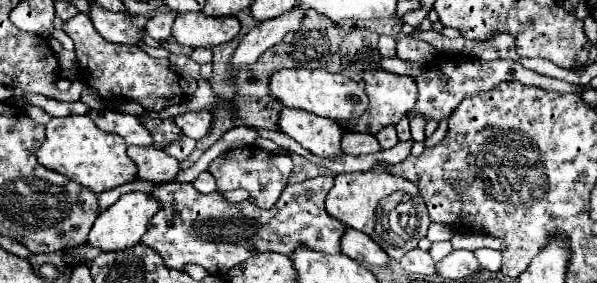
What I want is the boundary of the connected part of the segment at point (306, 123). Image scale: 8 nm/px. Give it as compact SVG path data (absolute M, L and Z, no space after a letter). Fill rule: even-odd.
M283 108L279 116L279 128L313 156L327 160L343 156L341 138L345 130L329 118L321 118L297 108Z

